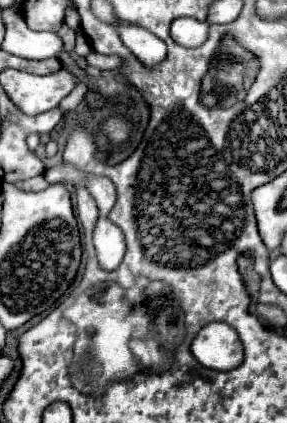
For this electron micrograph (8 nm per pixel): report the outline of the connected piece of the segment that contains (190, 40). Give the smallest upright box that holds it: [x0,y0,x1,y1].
[171,18,207,48]

